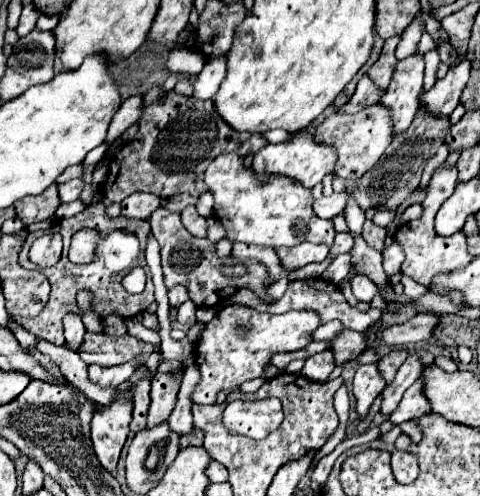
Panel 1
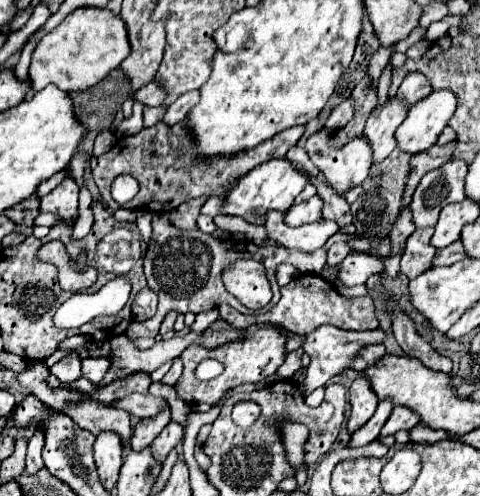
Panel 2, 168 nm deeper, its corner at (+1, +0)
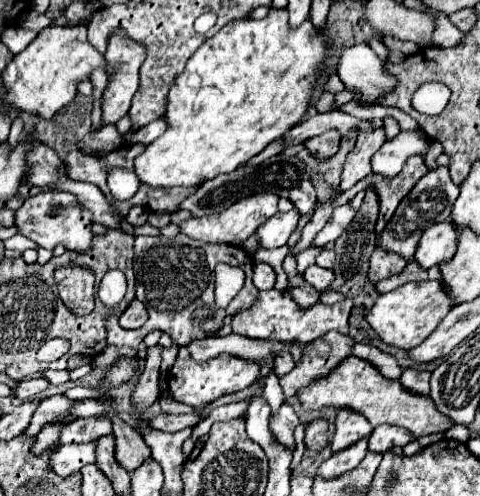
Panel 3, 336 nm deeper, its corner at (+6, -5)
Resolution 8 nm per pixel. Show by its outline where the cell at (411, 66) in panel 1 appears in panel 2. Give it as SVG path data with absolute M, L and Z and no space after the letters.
M387 96L383 106L377 106L367 124L365 124L365 134L371 138L371 146L375 148L375 162L385 160L393 148L397 146L395 132L405 120L407 114L407 102L399 100L397 96Z

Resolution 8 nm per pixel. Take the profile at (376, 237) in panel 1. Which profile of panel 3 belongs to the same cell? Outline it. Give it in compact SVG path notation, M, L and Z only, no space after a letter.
M374 251L370 257L370 267L368 267L368 281L376 283L384 277L392 277L400 273L406 267L406 259L400 255L390 255L386 251Z

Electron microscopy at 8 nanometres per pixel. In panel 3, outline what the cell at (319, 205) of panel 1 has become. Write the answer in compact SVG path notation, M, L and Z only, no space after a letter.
M294 209L288 213L276 213L264 225L258 227L258 231L256 231L258 245L262 249L274 249L274 247L286 245L288 237L292 235L292 231L298 225L298 219L300 219L300 213Z

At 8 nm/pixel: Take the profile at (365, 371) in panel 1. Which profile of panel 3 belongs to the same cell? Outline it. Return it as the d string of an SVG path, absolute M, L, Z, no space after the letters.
M338 411L334 427L336 427L336 431L334 431L334 437L330 443L332 453L348 449L350 445L358 443L360 439L364 439L372 433L370 423L366 423L366 419L362 419L362 415L354 415L354 411Z

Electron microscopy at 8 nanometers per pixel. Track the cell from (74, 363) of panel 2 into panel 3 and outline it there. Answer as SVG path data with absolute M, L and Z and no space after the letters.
M26 379L26 381L20 381L16 387L12 387L12 393L14 397L26 401L26 399L32 399L36 397L40 391L44 391L48 387L48 379Z

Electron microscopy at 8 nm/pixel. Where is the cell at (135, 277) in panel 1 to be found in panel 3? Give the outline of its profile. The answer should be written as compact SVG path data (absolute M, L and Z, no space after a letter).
M134 299L130 305L128 305L128 309L122 313L122 317L120 317L120 327L122 329L138 329L140 325L144 325L148 321L148 311L146 311L146 307L138 301L138 299Z

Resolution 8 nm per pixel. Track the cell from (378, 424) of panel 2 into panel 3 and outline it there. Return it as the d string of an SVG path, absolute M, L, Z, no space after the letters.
M366 439L358 441L354 447L348 447L346 451L340 451L340 453L334 453L328 461L324 461L320 467L318 467L318 477L322 479L336 479L348 471L352 471L354 467L358 467L358 463L366 457Z

